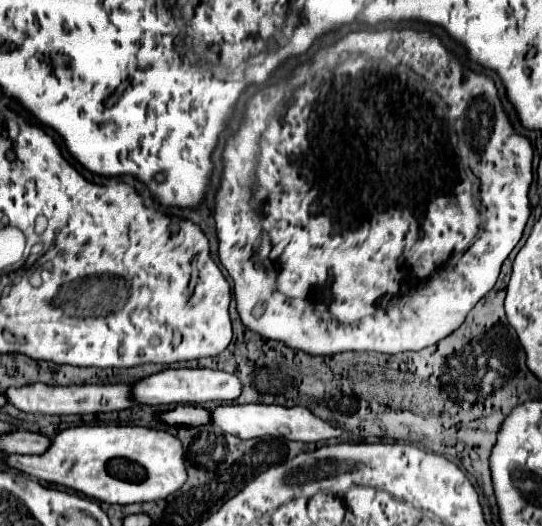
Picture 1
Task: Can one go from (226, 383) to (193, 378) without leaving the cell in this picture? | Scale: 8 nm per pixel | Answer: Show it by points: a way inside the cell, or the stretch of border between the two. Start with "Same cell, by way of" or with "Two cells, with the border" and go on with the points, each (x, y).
Same cell, by way of (224, 391)

